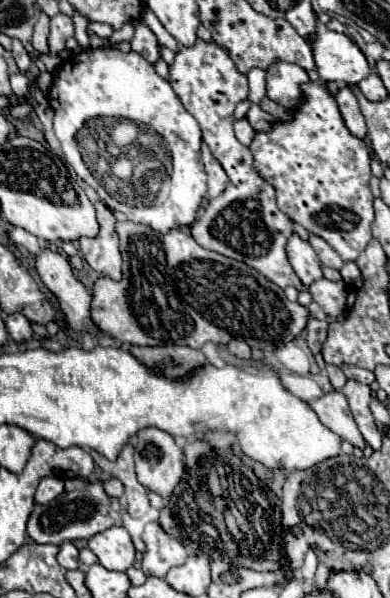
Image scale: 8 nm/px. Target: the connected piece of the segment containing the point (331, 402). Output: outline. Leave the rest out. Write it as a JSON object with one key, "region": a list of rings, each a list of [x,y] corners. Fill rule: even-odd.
{"region":[[[336,390],[326,392],[320,398],[310,400],[308,404],[312,406],[312,410],[316,410],[316,414],[324,426],[328,426],[332,432],[342,436],[350,444],[364,448],[364,438],[362,438],[360,430],[356,428],[356,422],[348,408],[348,400],[344,398],[342,392],[336,392]]]}

